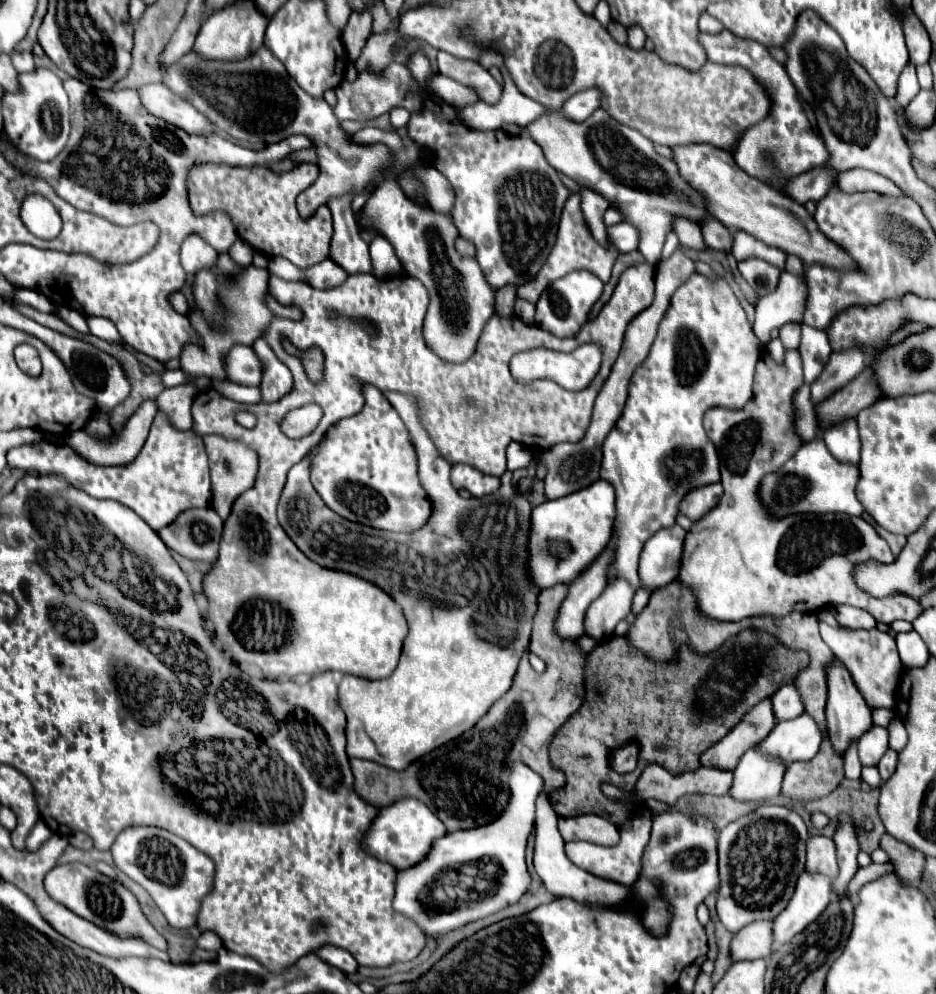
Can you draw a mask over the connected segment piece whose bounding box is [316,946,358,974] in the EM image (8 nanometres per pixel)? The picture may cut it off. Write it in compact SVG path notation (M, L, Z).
M324 946L316 952L324 962L336 966L338 970L346 972L346 974L354 974L358 970L358 962L354 960L354 956L346 950L340 950L340 948L334 948L334 946Z

